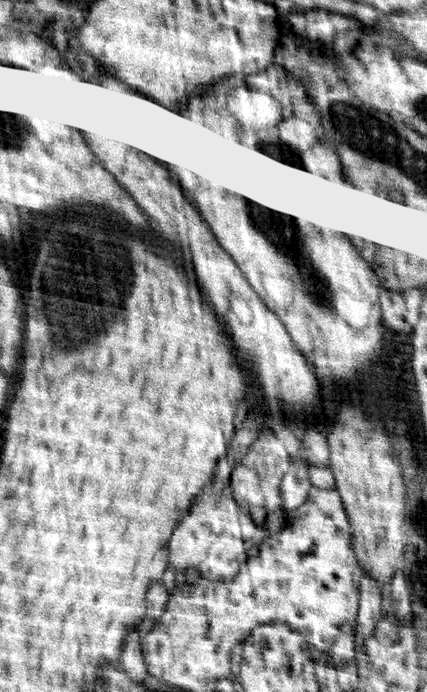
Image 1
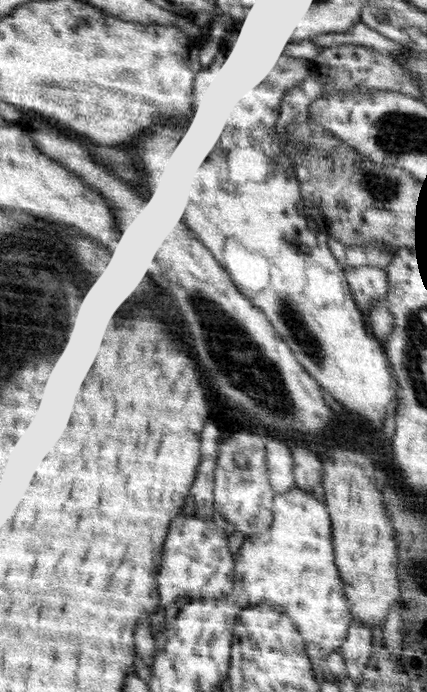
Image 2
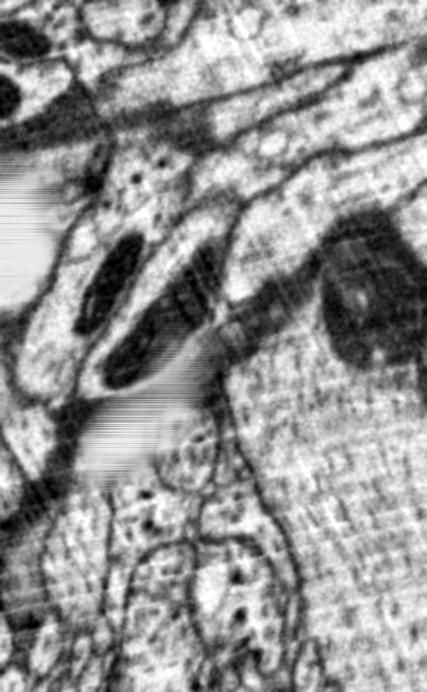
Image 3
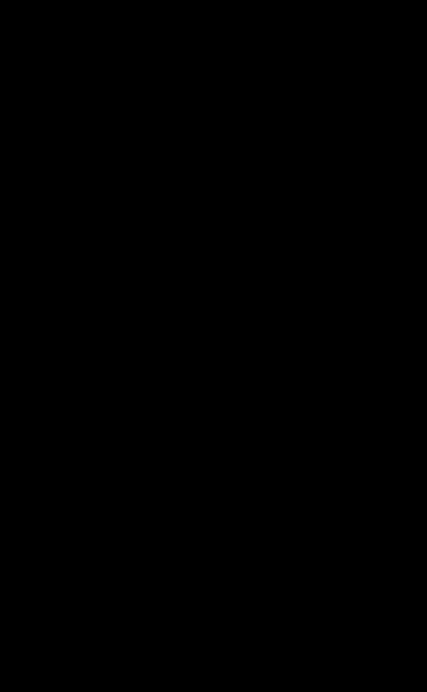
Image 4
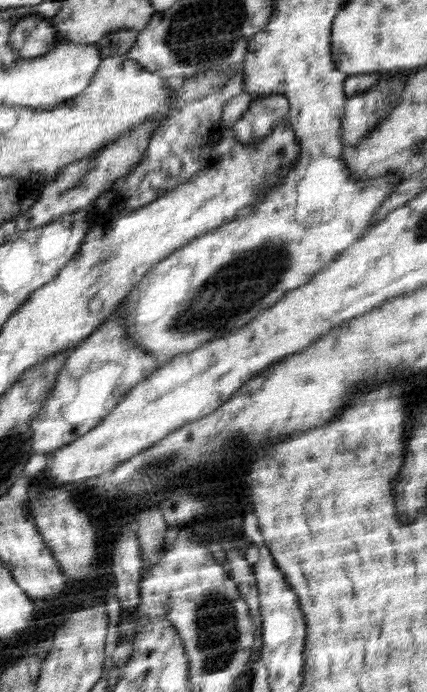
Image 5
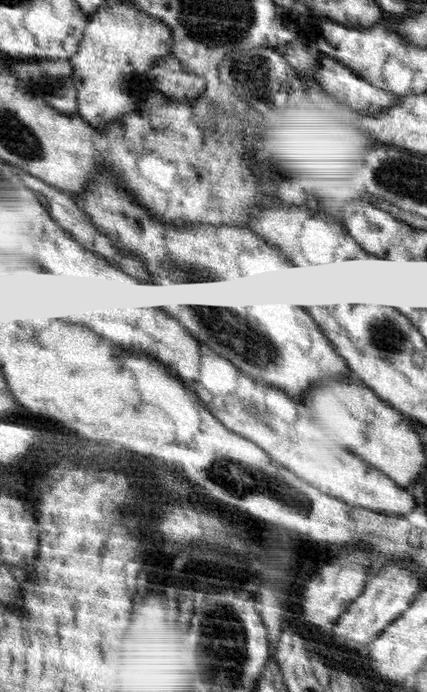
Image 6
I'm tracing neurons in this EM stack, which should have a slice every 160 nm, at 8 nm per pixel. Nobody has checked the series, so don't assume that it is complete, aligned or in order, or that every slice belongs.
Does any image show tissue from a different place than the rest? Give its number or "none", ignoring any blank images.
none

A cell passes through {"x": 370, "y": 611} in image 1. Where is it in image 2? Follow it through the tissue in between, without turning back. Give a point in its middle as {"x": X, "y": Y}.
{"x": 356, "y": 653}

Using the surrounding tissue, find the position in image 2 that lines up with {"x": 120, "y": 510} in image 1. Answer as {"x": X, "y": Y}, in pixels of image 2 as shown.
{"x": 98, "y": 513}

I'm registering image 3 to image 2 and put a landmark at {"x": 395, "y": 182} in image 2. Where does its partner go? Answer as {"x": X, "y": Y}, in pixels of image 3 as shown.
{"x": 3, "y": 141}

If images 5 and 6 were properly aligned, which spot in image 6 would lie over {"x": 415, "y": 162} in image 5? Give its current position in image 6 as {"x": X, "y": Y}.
{"x": 9, "y": 147}

